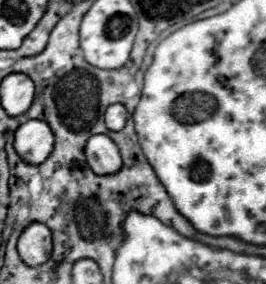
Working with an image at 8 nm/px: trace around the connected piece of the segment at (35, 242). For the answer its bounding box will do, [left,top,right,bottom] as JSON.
[18,222,52,266]

